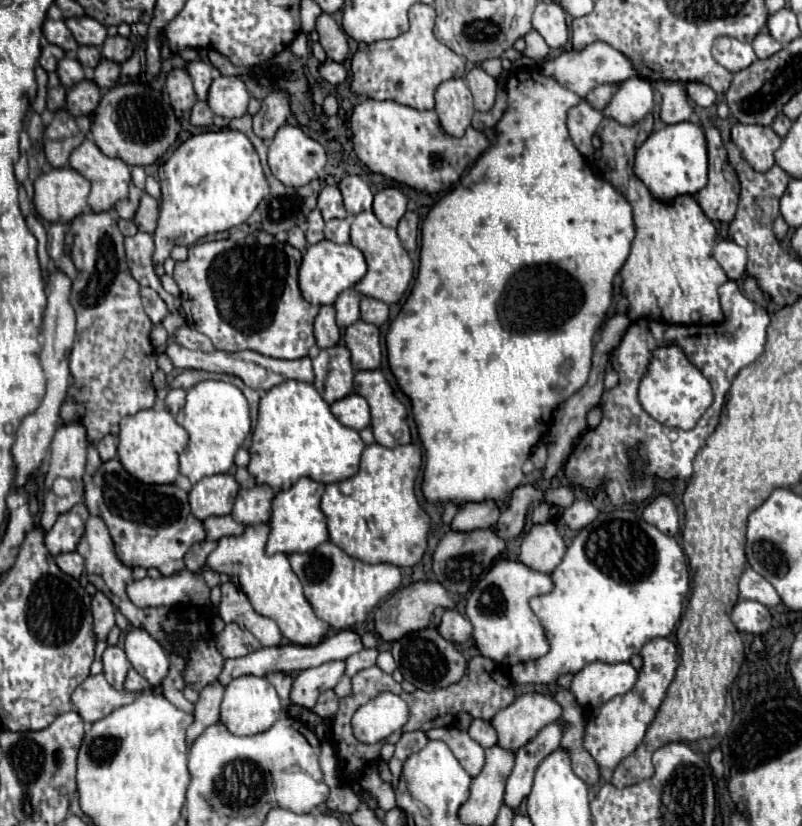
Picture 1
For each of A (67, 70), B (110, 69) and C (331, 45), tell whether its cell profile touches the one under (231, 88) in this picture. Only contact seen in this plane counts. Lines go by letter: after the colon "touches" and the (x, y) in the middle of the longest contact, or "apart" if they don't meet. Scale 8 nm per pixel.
A: apart
B: apart
C: apart

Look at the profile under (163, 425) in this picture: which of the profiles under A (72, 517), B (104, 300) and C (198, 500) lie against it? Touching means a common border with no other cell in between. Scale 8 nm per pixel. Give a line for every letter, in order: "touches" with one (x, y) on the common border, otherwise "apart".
A: apart
B: touches (132, 414)
C: apart

